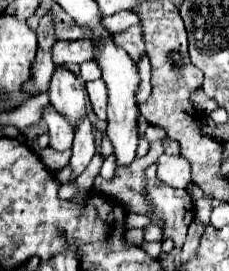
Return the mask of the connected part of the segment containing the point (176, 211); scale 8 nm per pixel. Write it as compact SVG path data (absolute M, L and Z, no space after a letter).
M154 165L146 169L148 199L154 205L154 219L164 221L164 237L172 237L176 247L186 241L188 225L194 219L194 205L184 189L174 189L156 181Z

